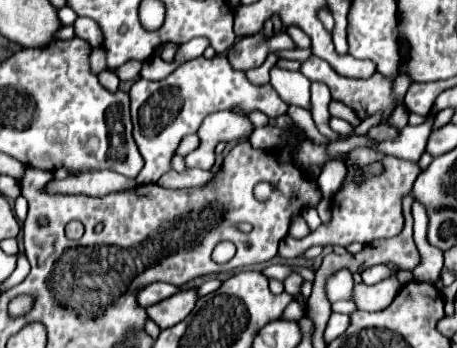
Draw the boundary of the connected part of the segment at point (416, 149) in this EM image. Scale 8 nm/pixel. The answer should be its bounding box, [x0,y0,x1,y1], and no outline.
[358,115,434,163]

